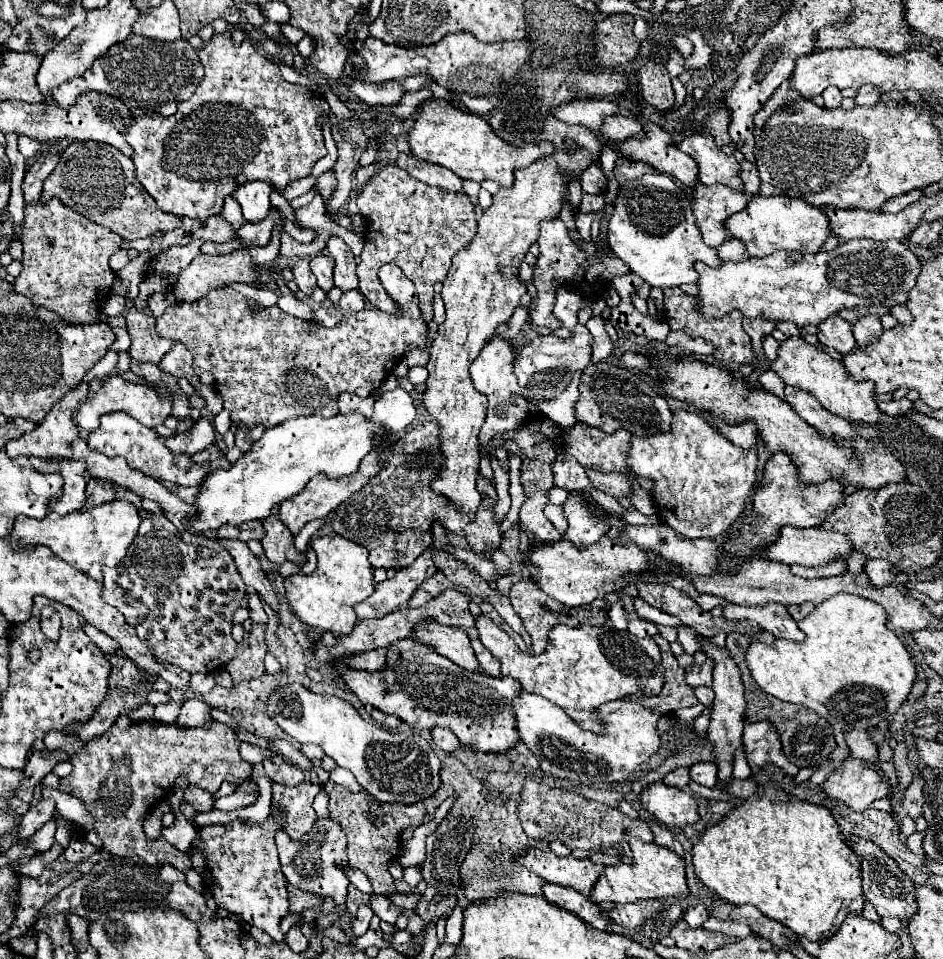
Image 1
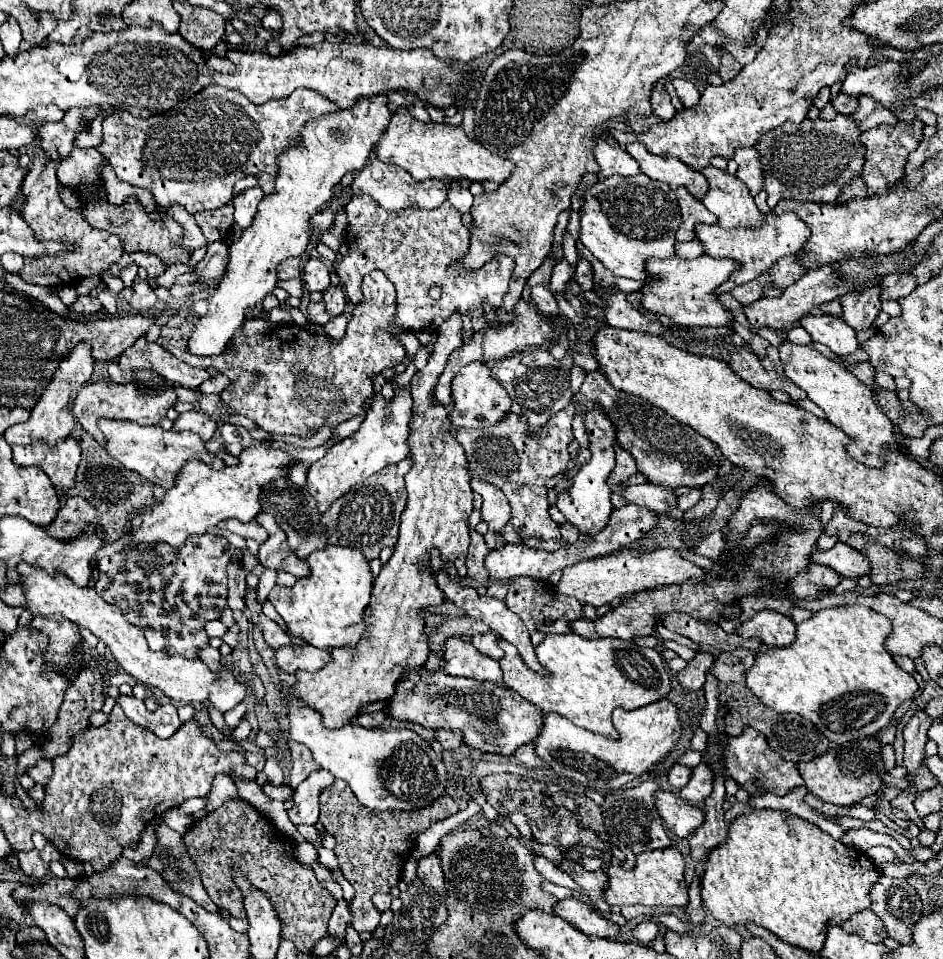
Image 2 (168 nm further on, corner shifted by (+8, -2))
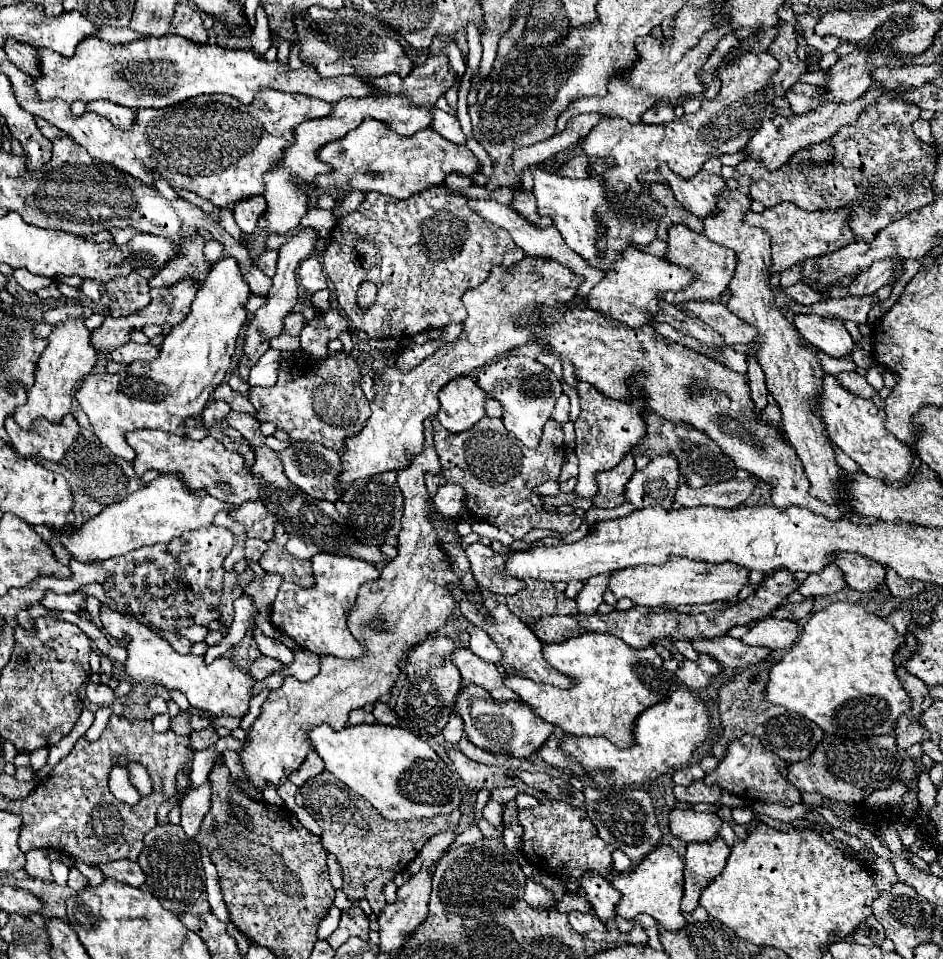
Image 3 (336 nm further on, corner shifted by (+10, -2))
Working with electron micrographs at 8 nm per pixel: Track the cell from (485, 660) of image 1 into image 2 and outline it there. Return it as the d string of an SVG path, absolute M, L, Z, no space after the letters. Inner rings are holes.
M483 632L483 634L477 634L473 636L471 644L483 652L485 656L493 658L493 660L501 660L503 658L503 650L499 648L499 636L493 634L493 632Z

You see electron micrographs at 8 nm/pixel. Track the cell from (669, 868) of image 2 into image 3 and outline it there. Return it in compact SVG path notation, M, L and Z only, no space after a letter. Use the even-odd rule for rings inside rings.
M657 846L651 854L643 858L639 870L629 874L619 874L613 878L613 886L623 894L617 904L617 914L623 920L631 920L641 912L653 916L665 930L681 930L685 926L685 918L681 912L683 898L683 860L671 846Z

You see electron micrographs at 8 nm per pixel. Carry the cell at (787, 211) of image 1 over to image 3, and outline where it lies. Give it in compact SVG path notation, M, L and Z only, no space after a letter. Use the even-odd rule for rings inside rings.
M675 224L673 228L669 228L669 252L665 258L669 258L673 264L685 266L697 274L697 284L689 286L689 290L683 290L681 294L665 294L665 300L675 306L689 302L689 300L715 300L717 296L721 296L727 290L727 286L735 274L735 266L737 266L735 250L725 248L717 242L711 242L705 234L697 234L693 230L689 230L689 226L685 226L685 224Z

